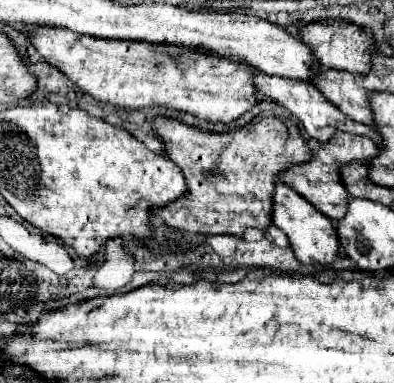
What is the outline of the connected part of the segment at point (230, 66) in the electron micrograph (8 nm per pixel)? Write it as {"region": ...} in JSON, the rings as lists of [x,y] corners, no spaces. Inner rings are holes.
{"region":[[[38,30],[32,36],[32,44],[42,54],[42,58],[64,72],[74,84],[100,102],[108,102],[118,108],[152,108],[164,106],[176,112],[188,112],[194,118],[212,122],[212,124],[232,124],[242,114],[250,112],[260,98],[254,86],[254,76],[258,70],[240,62],[232,62],[222,56],[212,56],[202,50],[186,50],[172,44],[150,44],[150,42],[130,42],[130,40],[108,40],[108,38],[90,38],[84,34],[70,34],[70,30]]]}

